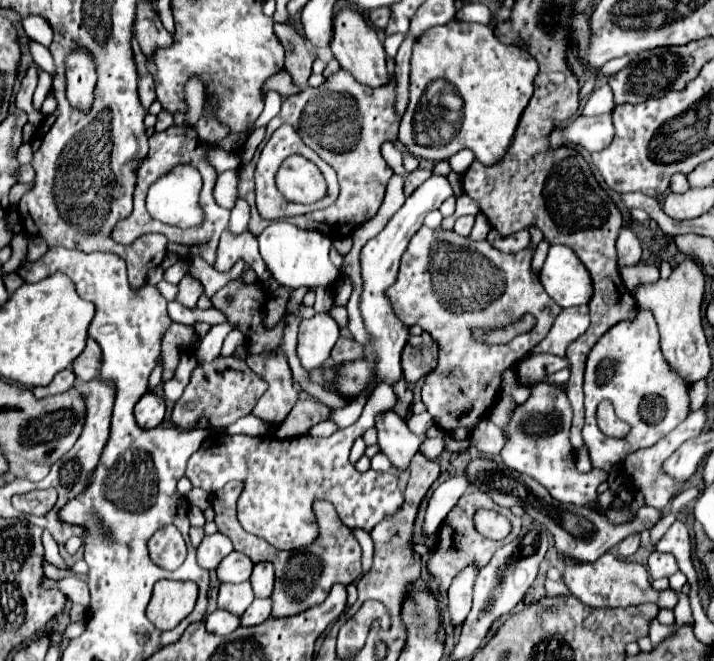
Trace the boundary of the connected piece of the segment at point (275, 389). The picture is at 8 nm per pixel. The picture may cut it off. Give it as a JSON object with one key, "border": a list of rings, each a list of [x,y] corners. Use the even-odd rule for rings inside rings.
{"border":[[[274,351],[262,355],[248,355],[246,363],[268,383],[268,391],[258,399],[252,413],[256,417],[262,417],[262,421],[268,421],[272,429],[278,429],[300,395],[294,385],[288,361],[282,351]]]}

